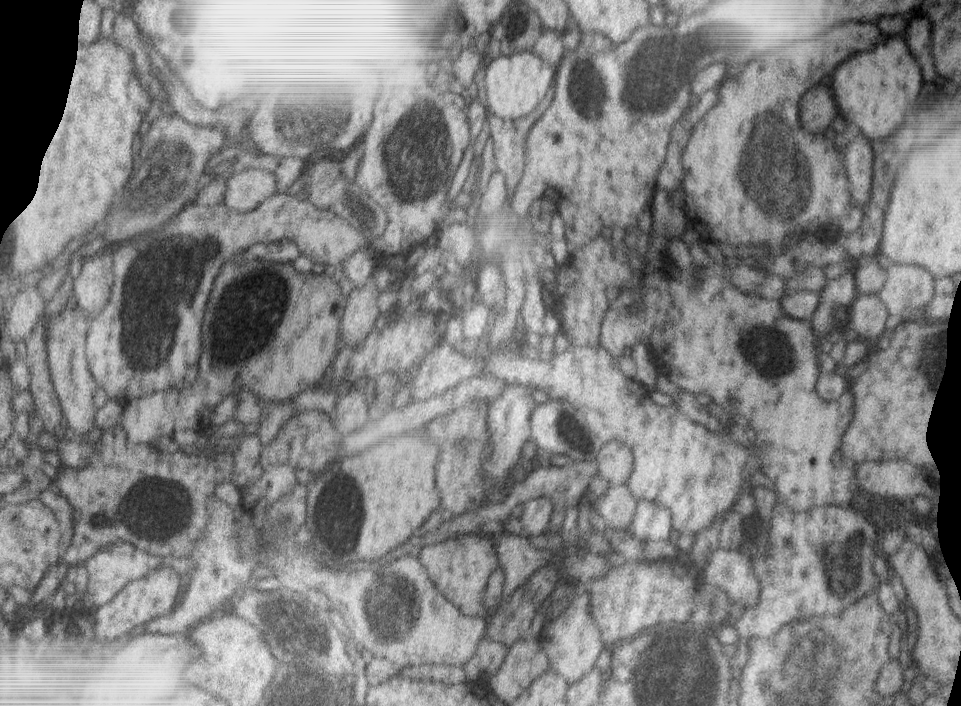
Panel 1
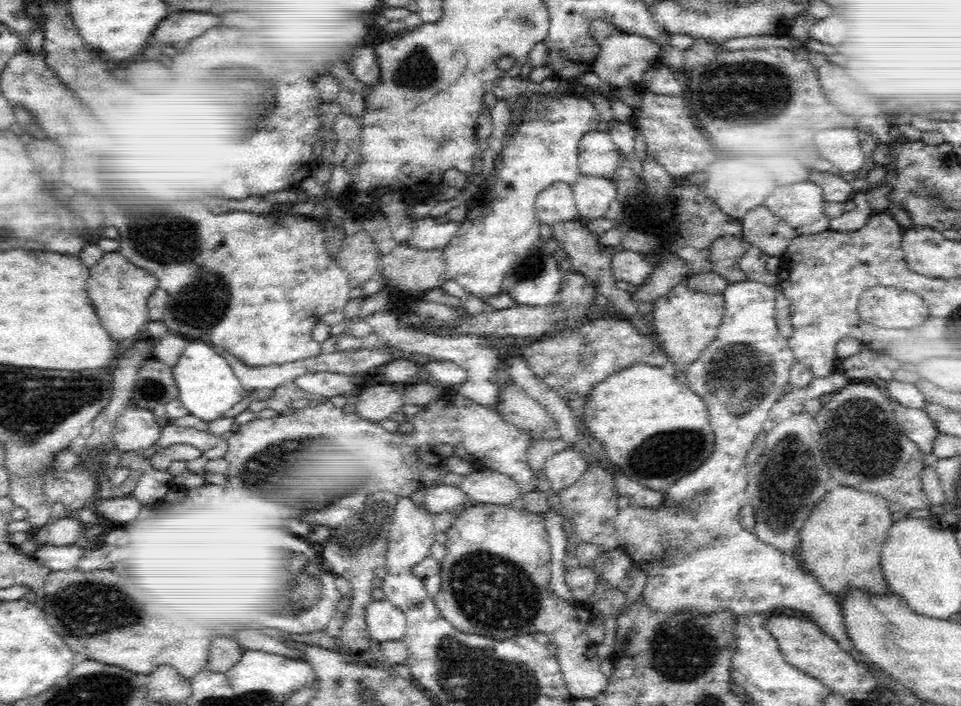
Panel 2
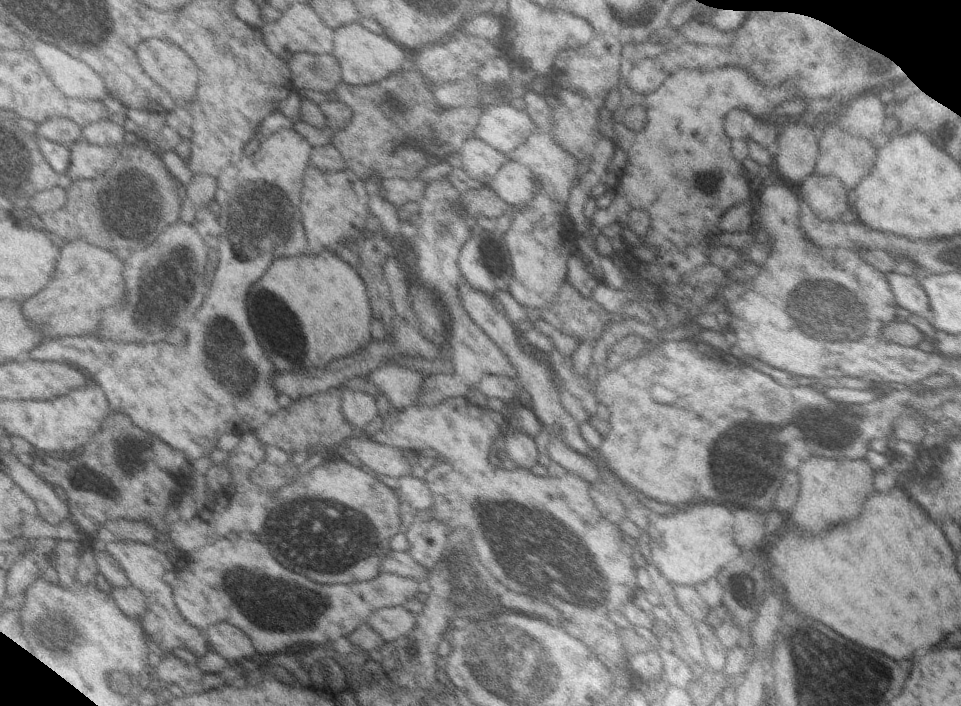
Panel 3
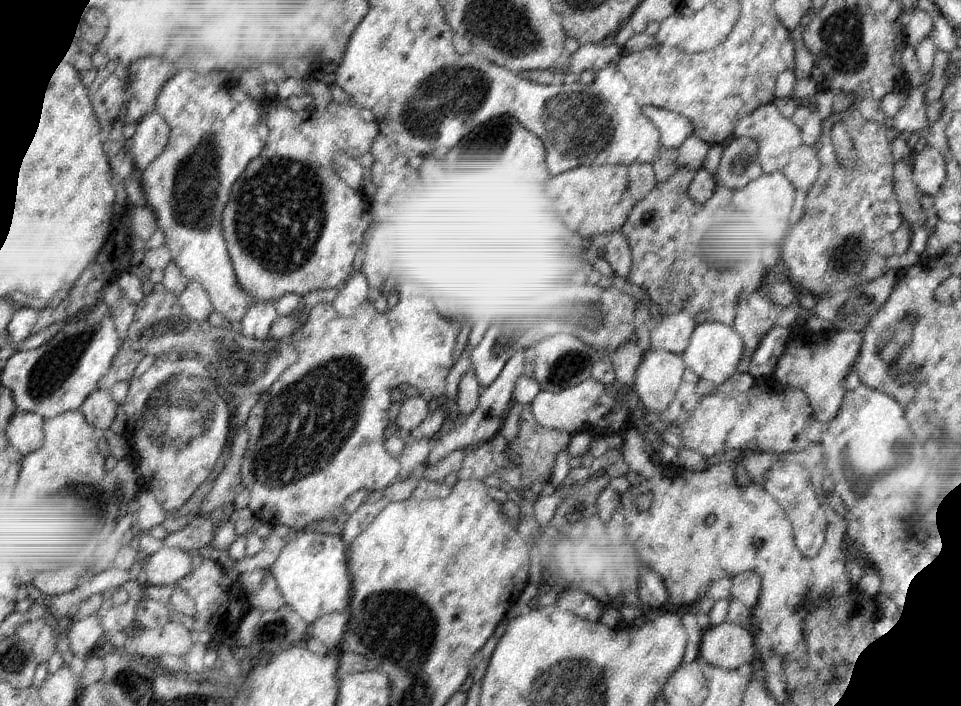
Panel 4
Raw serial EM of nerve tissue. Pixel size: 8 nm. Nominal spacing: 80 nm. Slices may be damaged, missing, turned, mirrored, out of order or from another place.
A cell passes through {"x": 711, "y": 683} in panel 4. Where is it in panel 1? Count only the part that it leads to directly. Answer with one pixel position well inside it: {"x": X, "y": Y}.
{"x": 908, "y": 289}

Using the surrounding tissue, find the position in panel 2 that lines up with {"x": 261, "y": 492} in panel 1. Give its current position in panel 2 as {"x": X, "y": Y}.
{"x": 646, "y": 540}

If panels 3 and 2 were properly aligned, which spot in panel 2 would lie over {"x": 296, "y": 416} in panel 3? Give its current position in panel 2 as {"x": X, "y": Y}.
{"x": 603, "y": 510}

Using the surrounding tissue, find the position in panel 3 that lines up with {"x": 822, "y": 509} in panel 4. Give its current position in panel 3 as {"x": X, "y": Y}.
{"x": 675, "y": 43}

